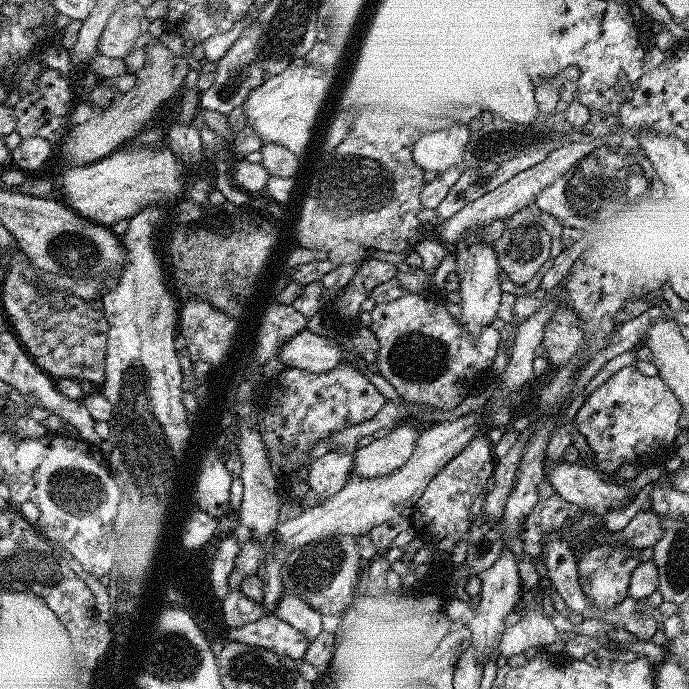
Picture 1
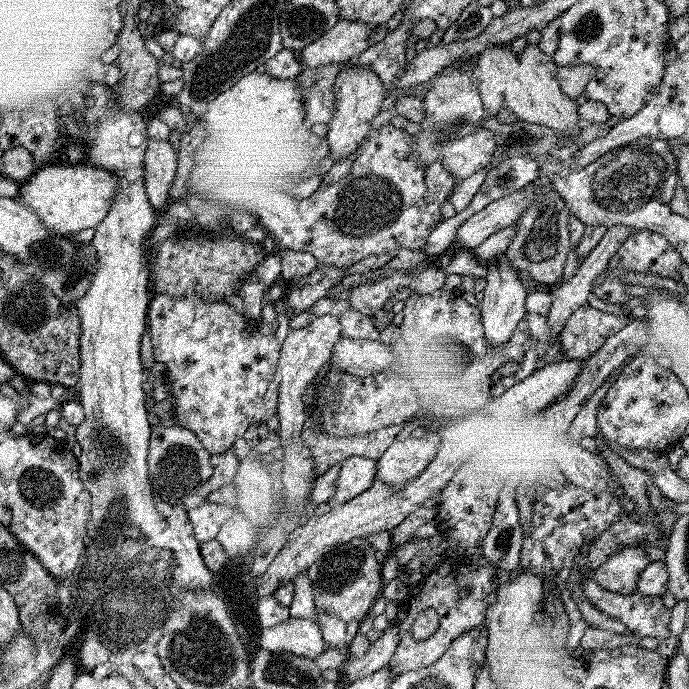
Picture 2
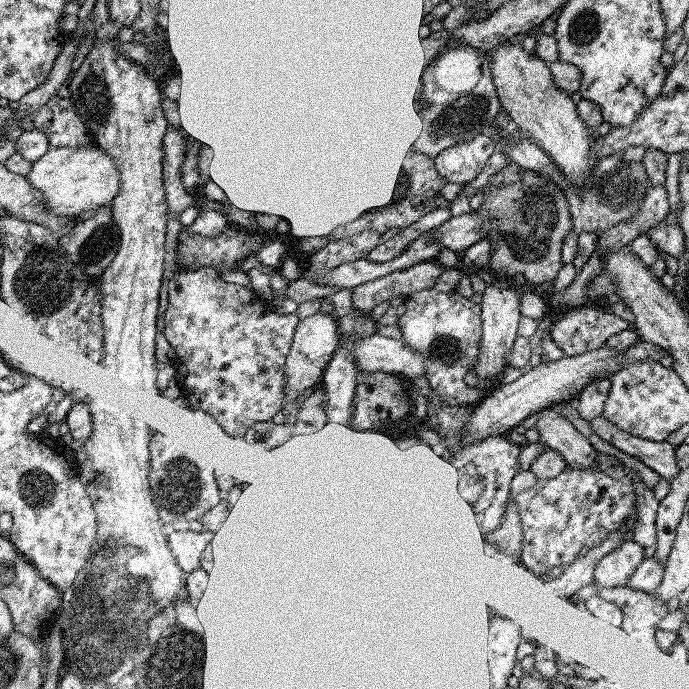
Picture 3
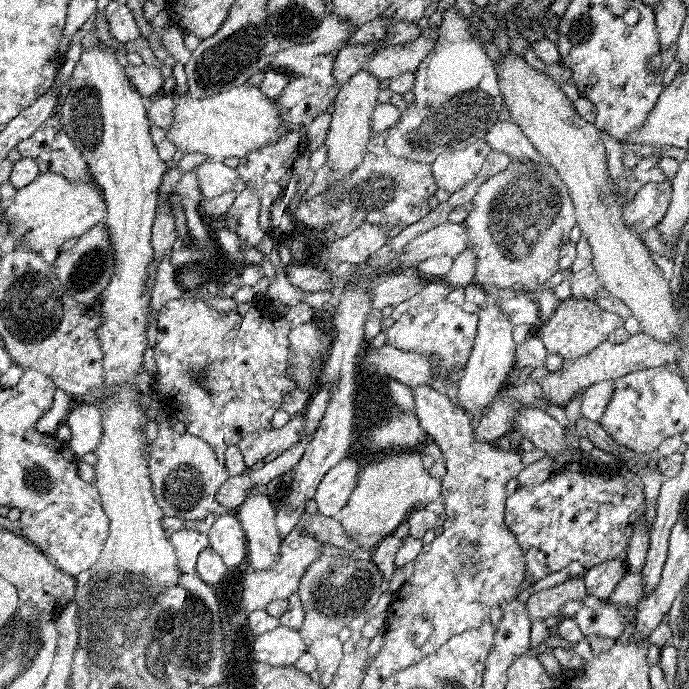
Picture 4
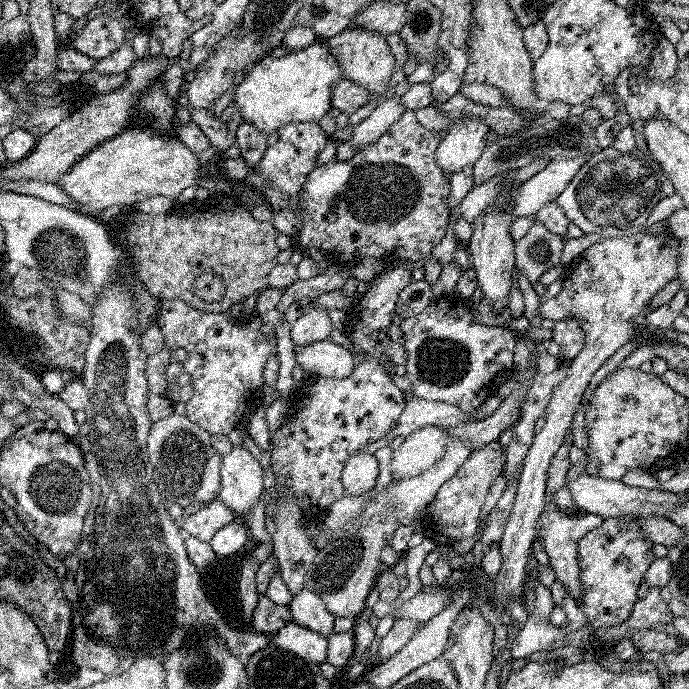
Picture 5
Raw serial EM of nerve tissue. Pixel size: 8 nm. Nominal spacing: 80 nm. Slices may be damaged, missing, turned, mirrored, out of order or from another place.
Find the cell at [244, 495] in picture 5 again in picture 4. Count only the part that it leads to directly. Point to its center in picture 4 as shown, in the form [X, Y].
[256, 514]

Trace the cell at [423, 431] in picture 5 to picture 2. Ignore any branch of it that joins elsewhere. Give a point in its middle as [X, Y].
[402, 463]

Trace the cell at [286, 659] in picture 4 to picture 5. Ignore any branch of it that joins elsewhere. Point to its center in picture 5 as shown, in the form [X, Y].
[309, 644]

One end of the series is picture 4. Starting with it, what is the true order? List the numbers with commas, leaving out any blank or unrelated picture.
4, 3, 2, 1, 5

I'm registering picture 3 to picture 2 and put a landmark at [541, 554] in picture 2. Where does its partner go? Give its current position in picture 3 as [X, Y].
[543, 544]

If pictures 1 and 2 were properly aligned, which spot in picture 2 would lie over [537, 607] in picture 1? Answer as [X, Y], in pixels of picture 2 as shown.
[554, 601]

